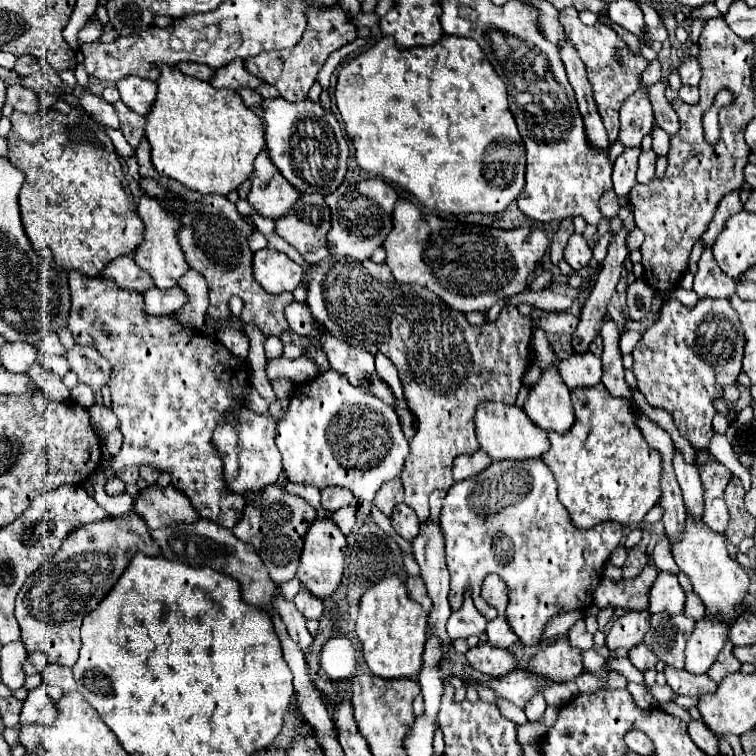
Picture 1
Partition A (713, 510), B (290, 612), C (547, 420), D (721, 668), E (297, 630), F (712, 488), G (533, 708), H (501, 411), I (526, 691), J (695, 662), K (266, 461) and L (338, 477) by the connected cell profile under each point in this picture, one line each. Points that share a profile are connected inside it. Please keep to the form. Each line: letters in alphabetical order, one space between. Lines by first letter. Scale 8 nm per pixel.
A F
B E
C
D
G
H
I
J
K
L

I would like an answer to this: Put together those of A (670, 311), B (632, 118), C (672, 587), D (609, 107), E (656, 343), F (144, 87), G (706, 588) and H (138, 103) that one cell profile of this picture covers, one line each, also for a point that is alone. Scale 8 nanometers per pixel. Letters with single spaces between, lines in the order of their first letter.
A E
B
C
D
F H
G

